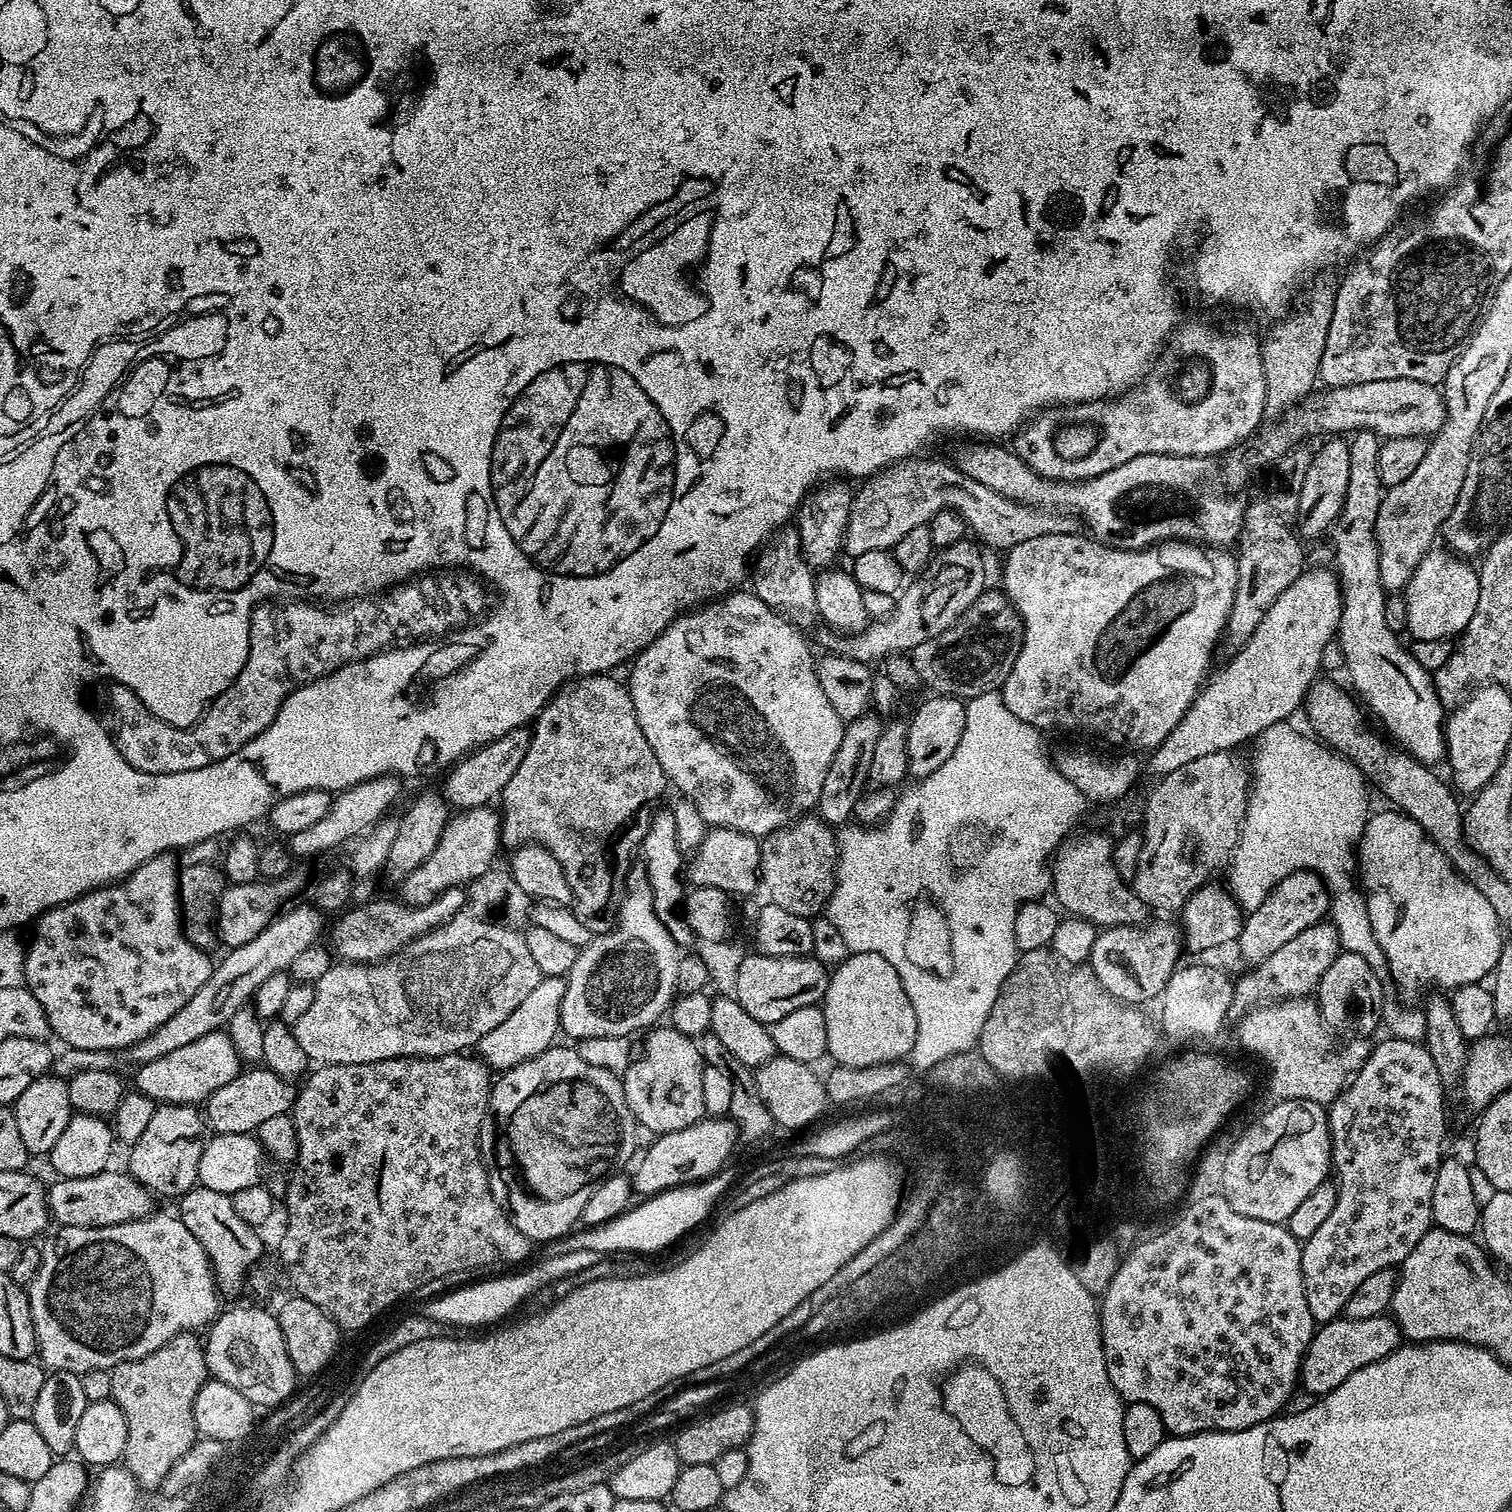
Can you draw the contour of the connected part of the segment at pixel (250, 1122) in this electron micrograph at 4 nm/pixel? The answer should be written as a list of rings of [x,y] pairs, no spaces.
[[[252,1066],[241,1071],[234,1082],[226,1082],[222,1090],[214,1090],[206,1101],[206,1120],[213,1133],[219,1134],[252,1134],[266,1122],[266,1118],[278,1118],[291,1113],[296,1103],[297,1089],[291,1088],[289,1081],[276,1072],[263,1066]]]

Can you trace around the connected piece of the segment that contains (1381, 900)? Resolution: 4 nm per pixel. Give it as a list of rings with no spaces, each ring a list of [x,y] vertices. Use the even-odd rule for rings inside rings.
[[[1399,810],[1391,811],[1373,811],[1369,815],[1368,824],[1364,828],[1363,834],[1360,835],[1358,845],[1358,876],[1362,881],[1362,891],[1365,895],[1364,901],[1368,907],[1368,913],[1370,914],[1370,924],[1374,926],[1374,938],[1378,938],[1378,946],[1384,954],[1387,975],[1392,975],[1396,979],[1397,986],[1404,992],[1420,992],[1423,988],[1430,987],[1431,984],[1437,984],[1440,987],[1437,989],[1440,990],[1455,990],[1464,984],[1481,983],[1484,980],[1483,976],[1488,978],[1495,973],[1498,958],[1502,955],[1506,947],[1504,936],[1500,933],[1502,931],[1502,925],[1498,914],[1494,914],[1494,909],[1490,906],[1490,902],[1486,902],[1485,896],[1469,880],[1463,880],[1457,874],[1456,867],[1448,861],[1446,854],[1442,854],[1442,850],[1429,838],[1428,833],[1425,832],[1421,824],[1414,822],[1409,816],[1405,816]]]

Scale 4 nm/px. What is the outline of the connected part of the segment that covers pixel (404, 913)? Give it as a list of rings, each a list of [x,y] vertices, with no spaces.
[[[463,887],[451,888],[442,892],[438,898],[434,898],[425,904],[405,904],[399,899],[393,900],[372,900],[369,904],[364,904],[361,908],[351,907],[339,917],[340,921],[336,925],[331,925],[330,936],[336,943],[334,952],[341,961],[349,964],[370,964],[373,962],[384,962],[396,955],[397,952],[408,947],[411,940],[417,940],[419,936],[424,936],[430,930],[442,926],[447,920],[452,920],[455,916],[461,915],[466,908],[466,892]]]

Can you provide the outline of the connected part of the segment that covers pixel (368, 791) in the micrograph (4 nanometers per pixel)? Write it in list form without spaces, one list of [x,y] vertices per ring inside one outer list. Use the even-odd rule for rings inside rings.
[[[395,774],[375,776],[361,784],[350,786],[344,792],[335,793],[326,818],[314,822],[306,830],[298,830],[290,838],[290,852],[293,857],[316,856],[319,852],[328,852],[339,844],[355,841],[369,830],[375,829],[385,819],[388,807],[400,796],[401,777]]]

